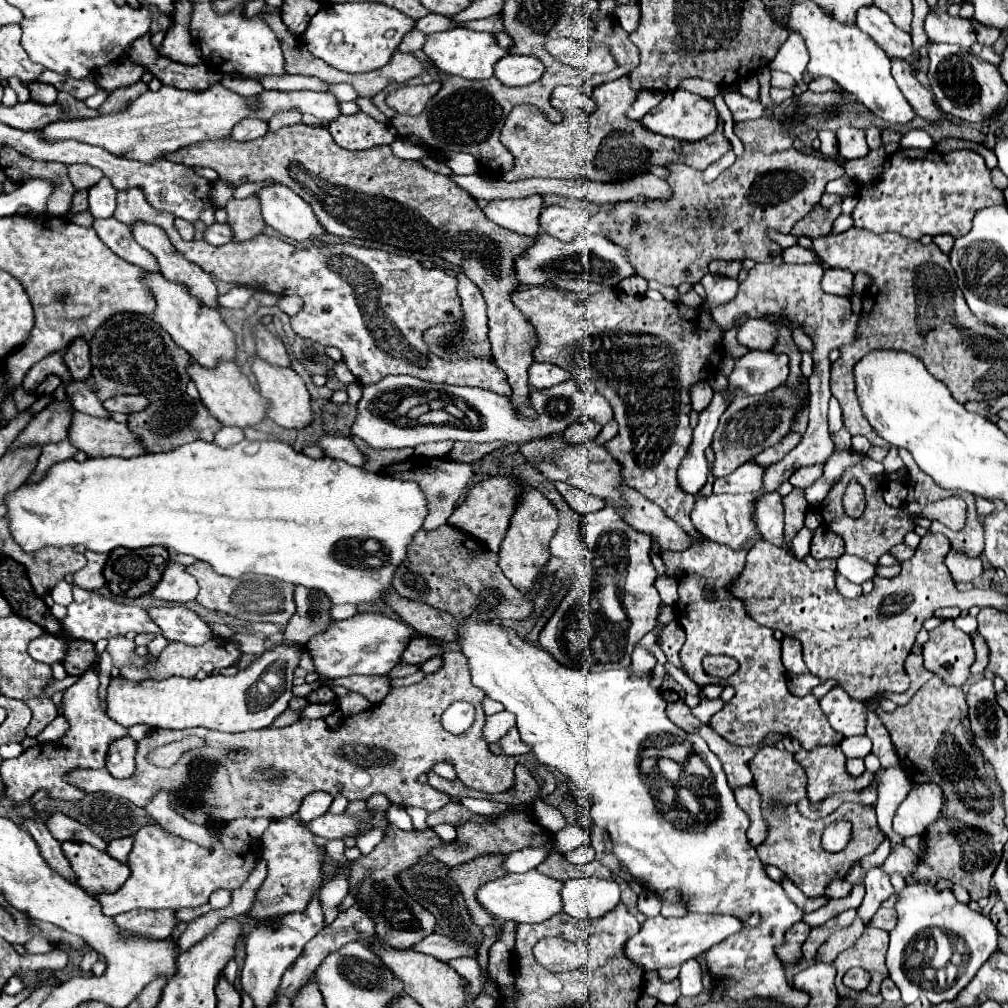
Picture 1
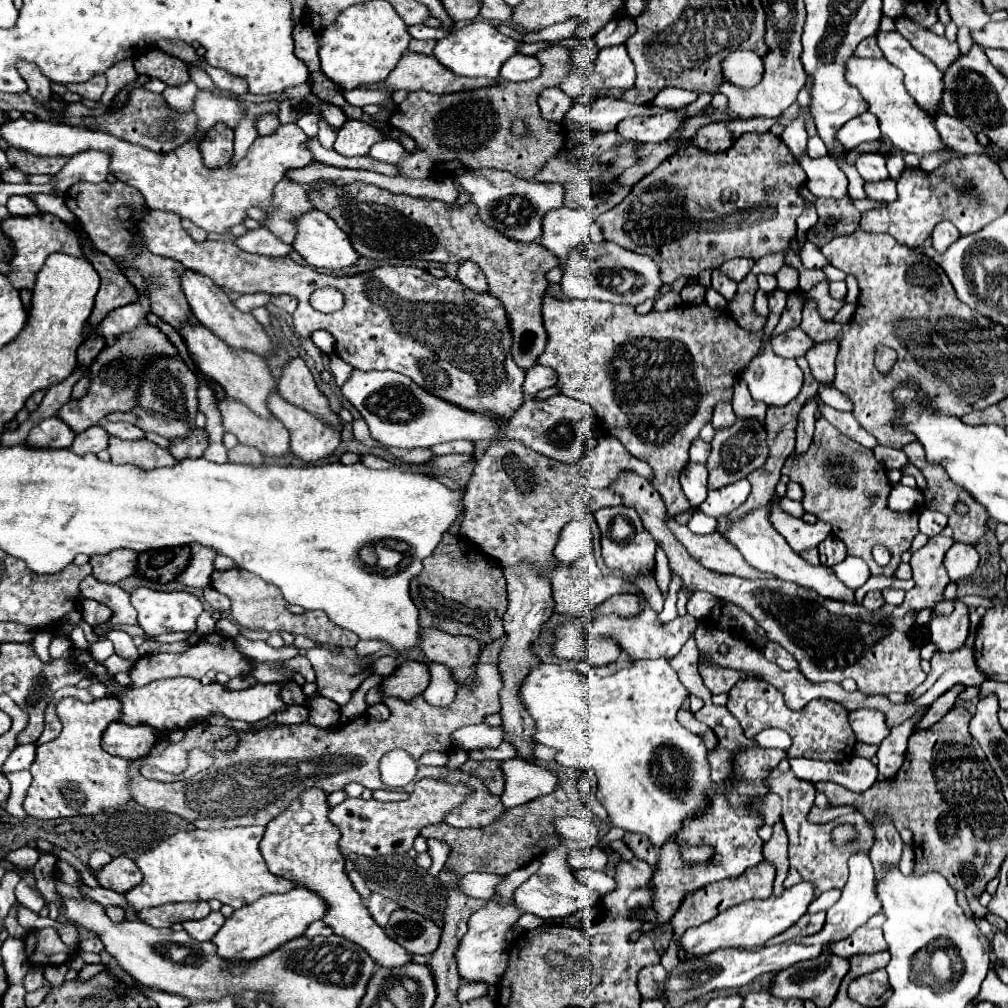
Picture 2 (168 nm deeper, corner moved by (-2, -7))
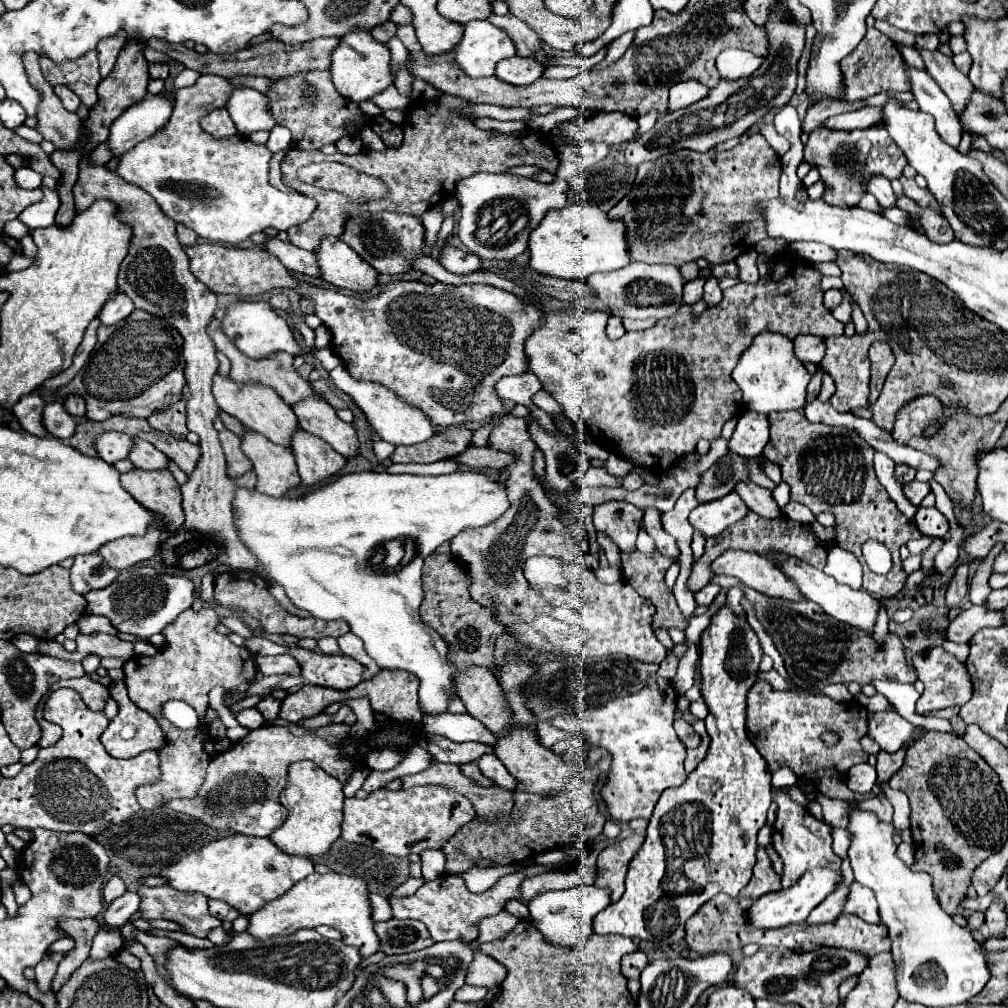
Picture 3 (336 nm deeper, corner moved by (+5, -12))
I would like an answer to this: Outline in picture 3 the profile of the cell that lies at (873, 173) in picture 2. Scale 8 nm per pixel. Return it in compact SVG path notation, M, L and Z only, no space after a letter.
M871 176L871 180L867 182L867 190L879 200L883 208L893 208L897 204L897 196L893 194L891 182L883 176Z

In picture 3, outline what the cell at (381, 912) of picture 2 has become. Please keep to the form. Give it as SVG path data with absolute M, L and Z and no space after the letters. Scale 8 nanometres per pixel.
M567 844L561 850L567 856L563 862L559 862L559 864L545 864L545 866L537 864L537 866L529 866L529 868L525 868L521 872L507 874L493 888L489 888L483 894L469 892L467 886L465 886L465 882L459 876L449 876L449 874L447 876L439 876L437 880L425 882L413 896L391 900L393 916L395 918L411 918L411 920L423 922L435 942L443 942L443 940L469 940L469 942L473 942L477 938L477 926L475 924L481 918L485 918L485 916L493 916L493 914L501 912L503 906L505 906L505 902L517 896L517 888L521 888L521 880L525 880L529 876L543 874L543 872L553 870L553 868L567 868L573 862L585 860L585 856L589 852L587 846L581 846L581 844L579 846Z

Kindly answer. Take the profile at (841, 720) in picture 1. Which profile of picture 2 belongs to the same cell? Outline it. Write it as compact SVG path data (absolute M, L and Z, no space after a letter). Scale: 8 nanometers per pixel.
M856 709L848 713L848 723L856 735L858 743L880 745L884 737L888 737L890 729L884 723L884 715L874 709Z

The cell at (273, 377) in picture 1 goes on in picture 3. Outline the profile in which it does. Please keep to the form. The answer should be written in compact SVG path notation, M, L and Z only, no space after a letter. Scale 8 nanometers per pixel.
M305 430L295 432L293 454L297 458L299 476L301 476L303 486L313 486L317 482L331 478L339 474L343 466L347 464L345 456L333 452L333 448L325 440Z

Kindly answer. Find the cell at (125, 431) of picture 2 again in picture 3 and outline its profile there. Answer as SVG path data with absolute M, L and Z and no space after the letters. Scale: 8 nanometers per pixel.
M135 438L135 446L129 454L129 460L137 466L137 468L145 468L145 470L161 470L169 466L169 458L159 452L157 448L153 448L153 444Z

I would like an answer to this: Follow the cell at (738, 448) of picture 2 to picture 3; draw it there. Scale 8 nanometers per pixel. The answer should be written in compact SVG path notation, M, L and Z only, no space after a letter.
M727 452L717 464L713 464L701 478L699 486L697 486L697 500L703 502L711 502L717 498L727 496L729 492L733 492L735 484L747 478L747 468L745 468L745 458Z

